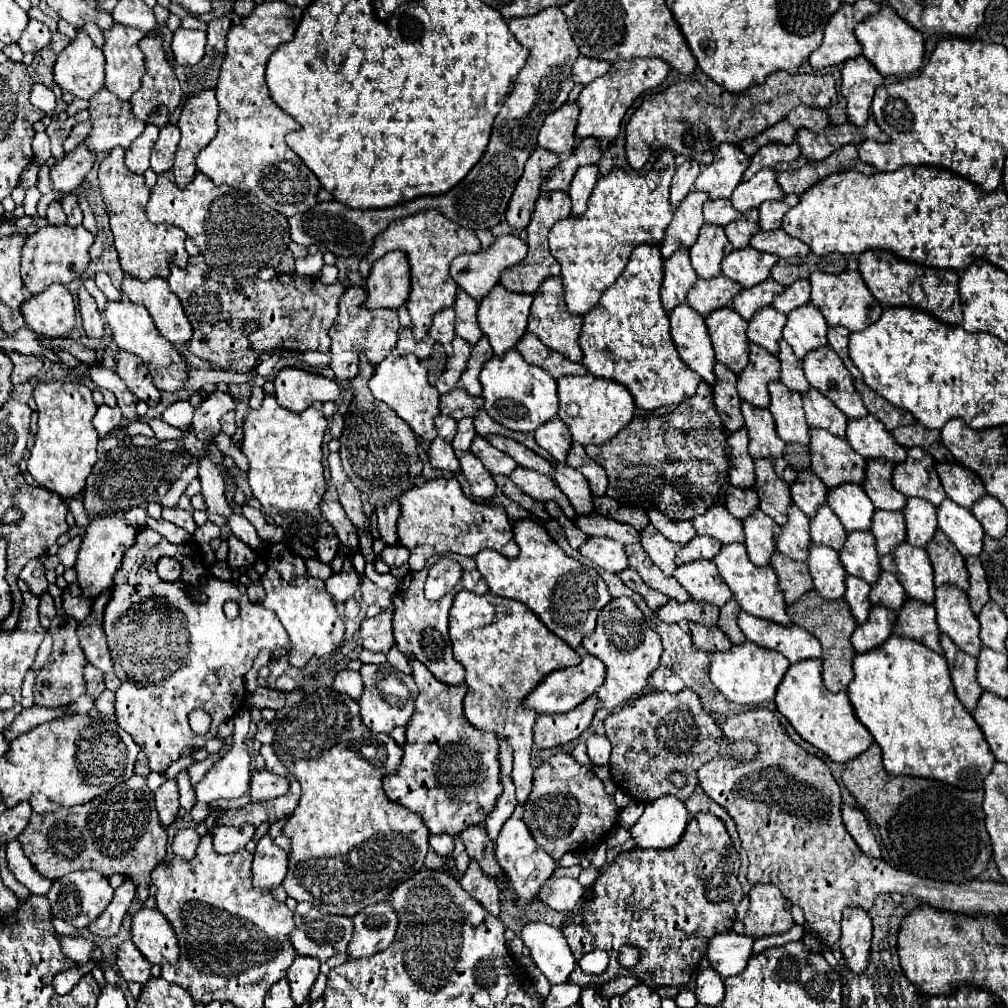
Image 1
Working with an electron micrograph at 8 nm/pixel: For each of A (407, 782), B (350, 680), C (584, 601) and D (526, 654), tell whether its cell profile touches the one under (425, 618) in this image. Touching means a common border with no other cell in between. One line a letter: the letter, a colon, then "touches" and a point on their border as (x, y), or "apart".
A: touches (432, 673)
B: apart
C: touches (481, 574)
D: touches (448, 628)

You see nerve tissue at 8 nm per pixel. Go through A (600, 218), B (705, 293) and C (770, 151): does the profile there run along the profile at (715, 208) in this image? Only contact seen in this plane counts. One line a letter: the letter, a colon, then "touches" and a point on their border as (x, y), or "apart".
A: apart
B: apart
C: apart

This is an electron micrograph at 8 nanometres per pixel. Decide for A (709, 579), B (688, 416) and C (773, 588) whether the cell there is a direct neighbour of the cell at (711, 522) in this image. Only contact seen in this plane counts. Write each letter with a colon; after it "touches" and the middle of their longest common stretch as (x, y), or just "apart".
A: apart
B: touches (706, 511)
C: touches (733, 542)

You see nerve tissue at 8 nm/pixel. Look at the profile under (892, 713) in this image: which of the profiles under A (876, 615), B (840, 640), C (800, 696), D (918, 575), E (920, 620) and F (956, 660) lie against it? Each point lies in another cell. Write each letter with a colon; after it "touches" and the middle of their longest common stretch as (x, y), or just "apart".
A: touches (876, 647)
B: touches (853, 671)
C: touches (858, 719)
D: apart
E: touches (919, 643)
F: touches (954, 687)

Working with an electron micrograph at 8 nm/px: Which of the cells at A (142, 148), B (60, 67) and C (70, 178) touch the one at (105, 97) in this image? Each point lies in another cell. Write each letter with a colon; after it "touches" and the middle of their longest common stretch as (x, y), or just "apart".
A: touches (136, 137)
B: touches (96, 93)
C: touches (88, 149)

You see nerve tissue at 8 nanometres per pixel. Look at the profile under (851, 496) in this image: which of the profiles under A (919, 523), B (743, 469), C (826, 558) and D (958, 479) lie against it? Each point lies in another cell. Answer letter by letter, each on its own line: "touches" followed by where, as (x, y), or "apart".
A: apart
B: apart
C: apart
D: apart

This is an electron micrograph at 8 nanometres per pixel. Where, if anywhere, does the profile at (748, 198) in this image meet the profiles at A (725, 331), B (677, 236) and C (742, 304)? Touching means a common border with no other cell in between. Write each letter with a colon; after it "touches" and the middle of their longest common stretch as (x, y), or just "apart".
A: apart
B: apart
C: apart

